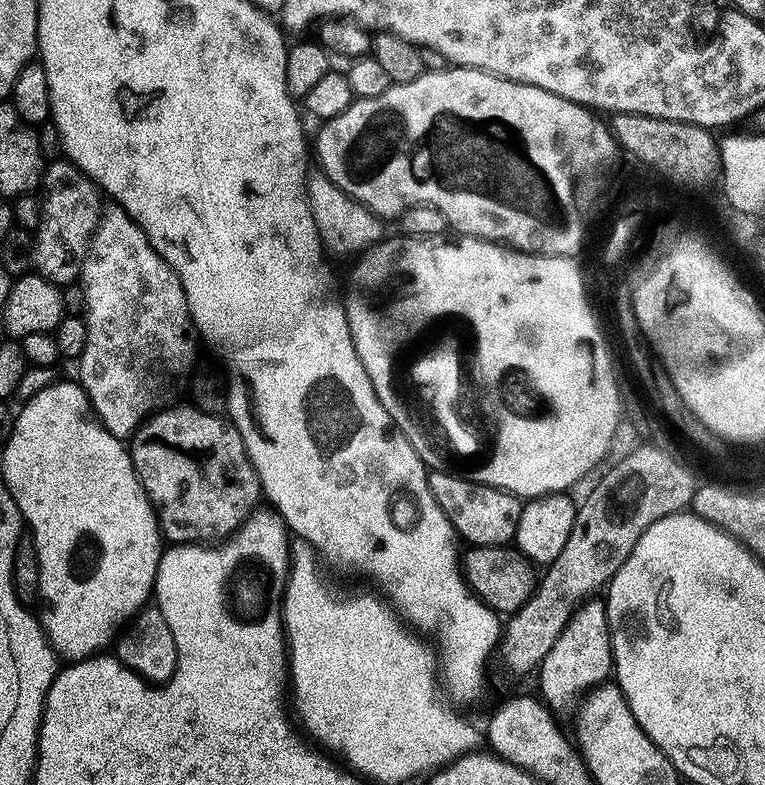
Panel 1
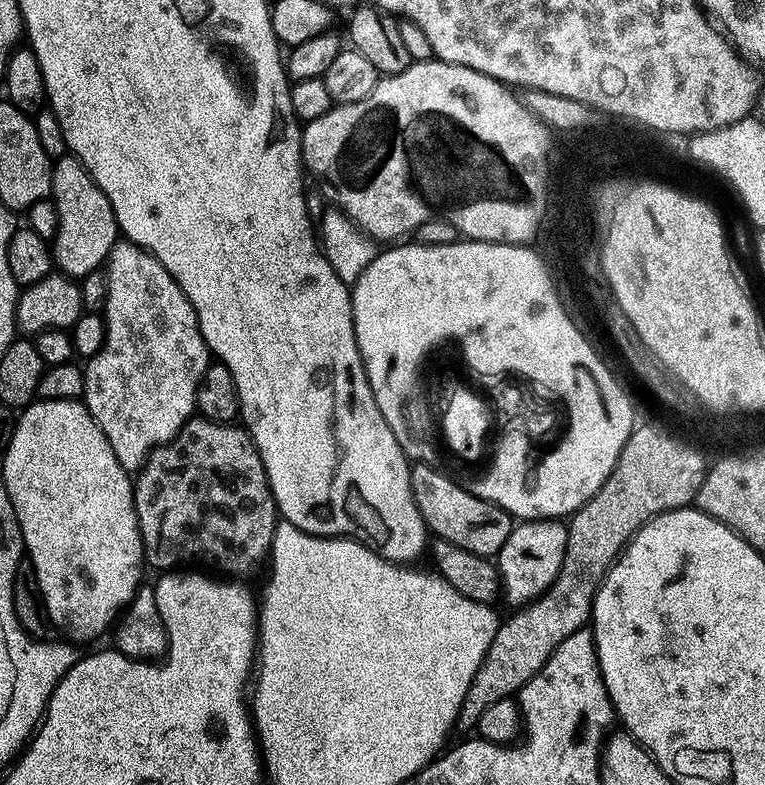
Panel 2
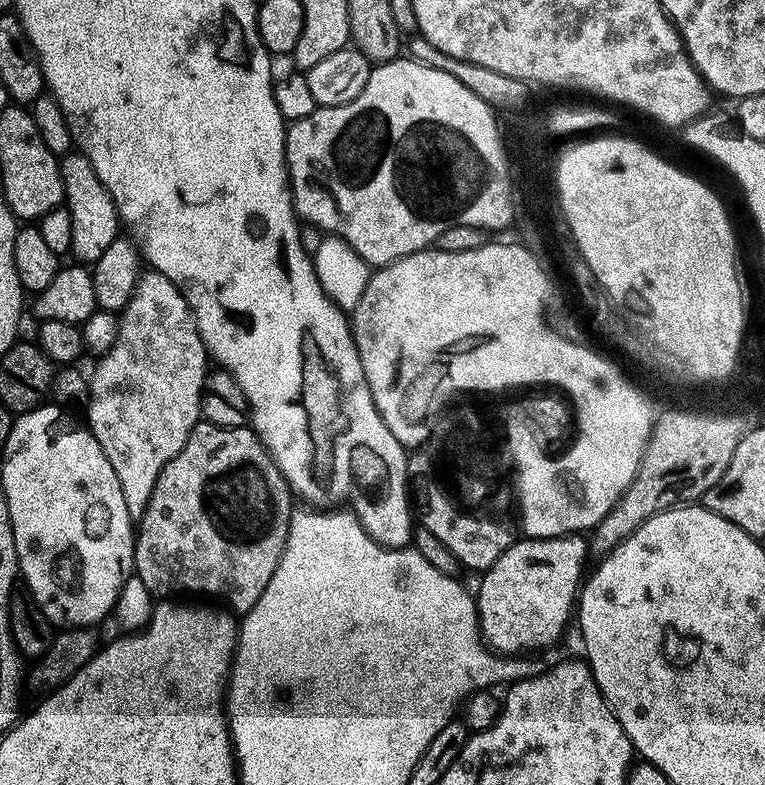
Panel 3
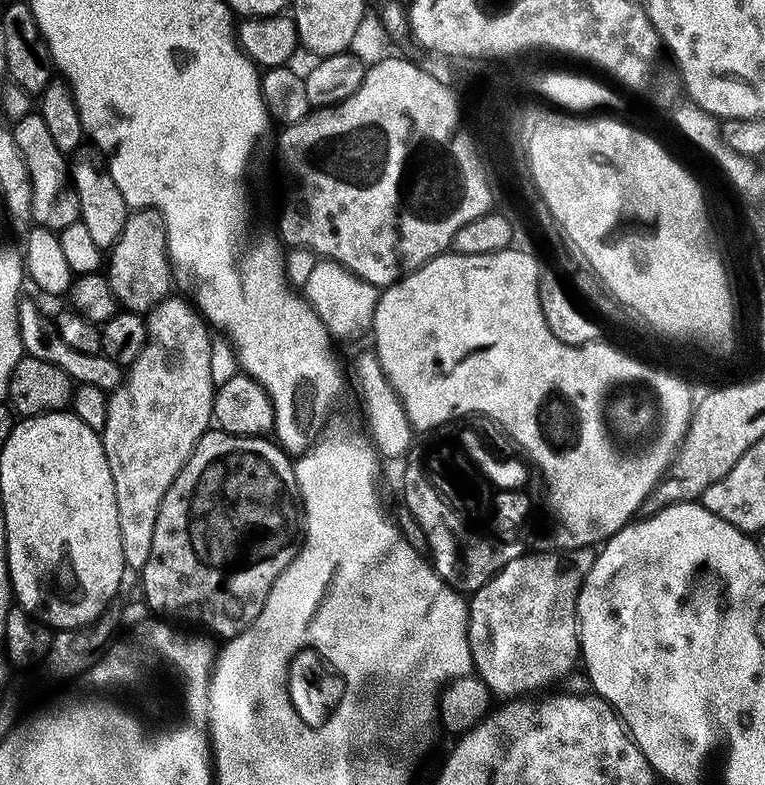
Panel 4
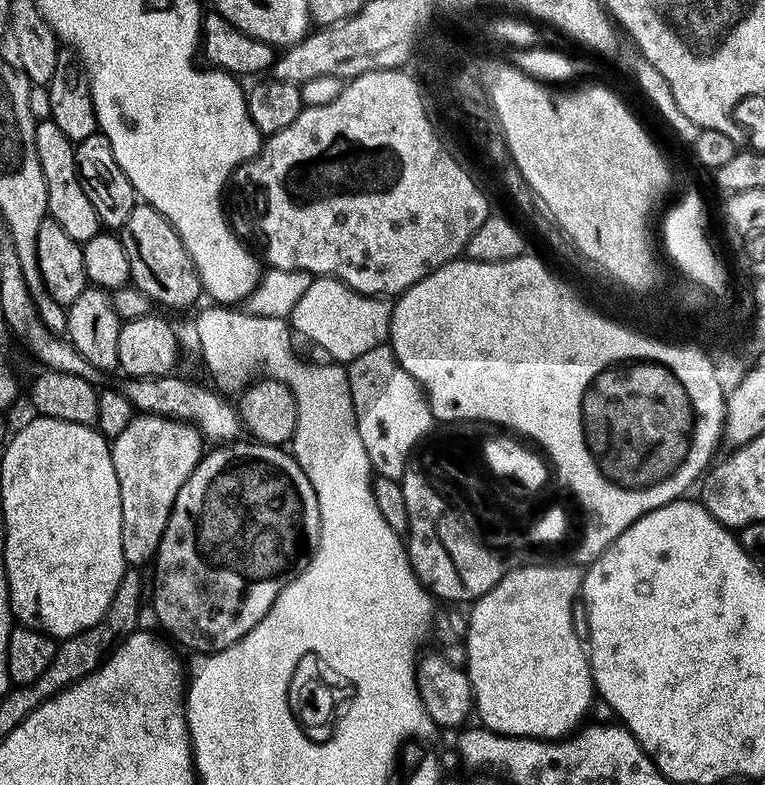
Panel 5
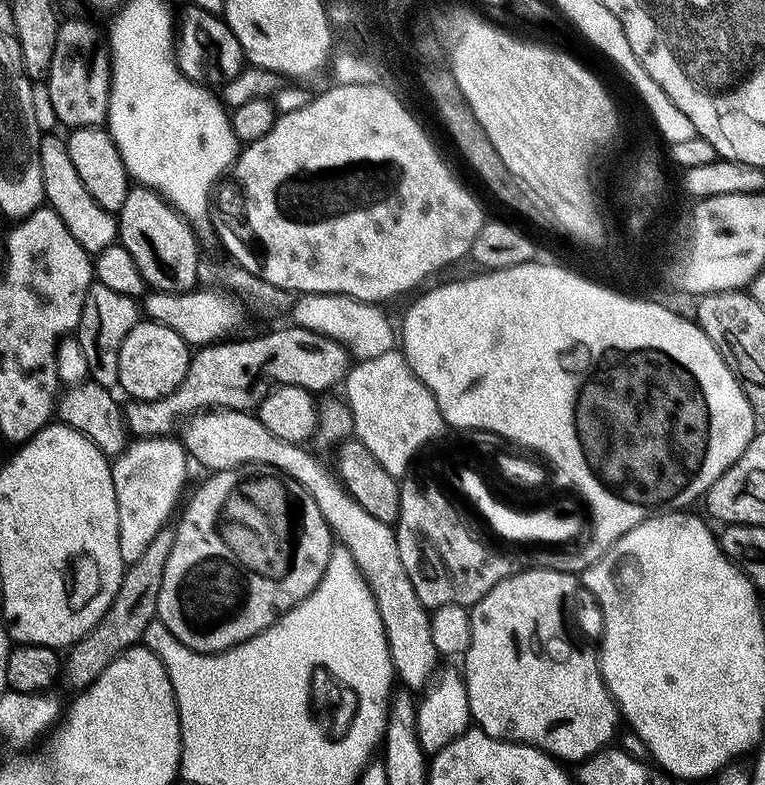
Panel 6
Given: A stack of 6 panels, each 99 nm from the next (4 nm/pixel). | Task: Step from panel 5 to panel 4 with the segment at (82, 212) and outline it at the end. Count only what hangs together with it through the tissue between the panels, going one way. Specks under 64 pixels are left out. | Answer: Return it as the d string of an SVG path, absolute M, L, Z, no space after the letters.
M32 110L27 116L17 119L12 133L30 174L32 223L59 234L66 226L80 219L78 194L72 188L69 157L62 150L58 150L58 146L54 146L54 137L46 127L46 122L42 122L39 111Z

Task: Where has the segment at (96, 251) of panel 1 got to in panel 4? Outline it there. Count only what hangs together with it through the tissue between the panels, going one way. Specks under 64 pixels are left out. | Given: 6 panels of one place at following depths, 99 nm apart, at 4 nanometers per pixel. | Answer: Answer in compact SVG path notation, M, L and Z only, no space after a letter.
M169 296L147 313L148 343L133 364L127 365L122 382L108 396L102 439L106 462L110 462L110 474L114 478L118 530L122 530L122 558L125 569L128 570L143 570L146 566L146 561L150 558L150 542L154 542L158 506L162 506L162 498L166 498L170 482L178 478L198 438L202 438L202 434L209 431L213 423L212 403L216 397L216 388L210 378L210 350L214 336L199 311L187 299L179 300L178 296Z

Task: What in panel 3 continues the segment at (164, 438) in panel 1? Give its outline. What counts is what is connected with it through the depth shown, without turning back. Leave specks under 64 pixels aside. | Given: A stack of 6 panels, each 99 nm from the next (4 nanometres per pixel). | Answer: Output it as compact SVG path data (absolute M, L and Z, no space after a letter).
M207 422L196 424L194 430L190 430L190 438L186 438L186 446L182 446L182 450L178 450L178 454L174 458L170 458L170 462L166 462L166 466L162 466L162 472L158 474L158 480L154 482L150 502L134 532L136 541L132 559L134 575L142 578L142 582L146 582L146 590L150 590L153 597L156 598L172 598L175 597L172 596L175 592L193 592L196 596L217 596L218 599L225 600L229 604L227 607L233 613L249 612L254 606L254 602L258 602L258 598L262 598L262 590L266 590L266 586L282 558L282 550L286 546L288 527L294 511L292 500L294 501L292 489L288 487L274 458L268 453L264 443L256 437L256 433L252 431L251 427L223 428Z

